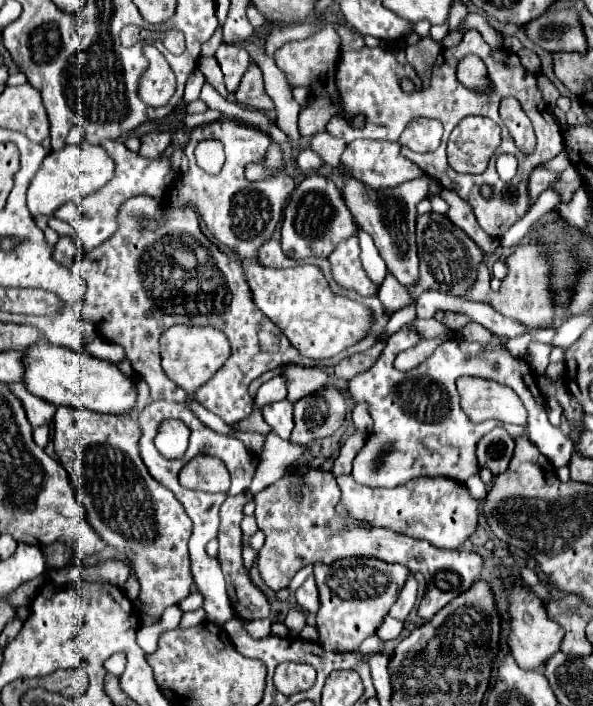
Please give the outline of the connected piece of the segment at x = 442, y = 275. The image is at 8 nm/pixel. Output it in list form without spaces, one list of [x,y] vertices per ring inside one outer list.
[[[428,212],[418,216],[416,220],[416,242],[418,242],[418,258],[420,258],[420,276],[408,288],[408,294],[416,300],[424,290],[438,290],[442,294],[464,296],[476,278],[478,264],[482,262],[482,250],[446,216],[436,212]]]

